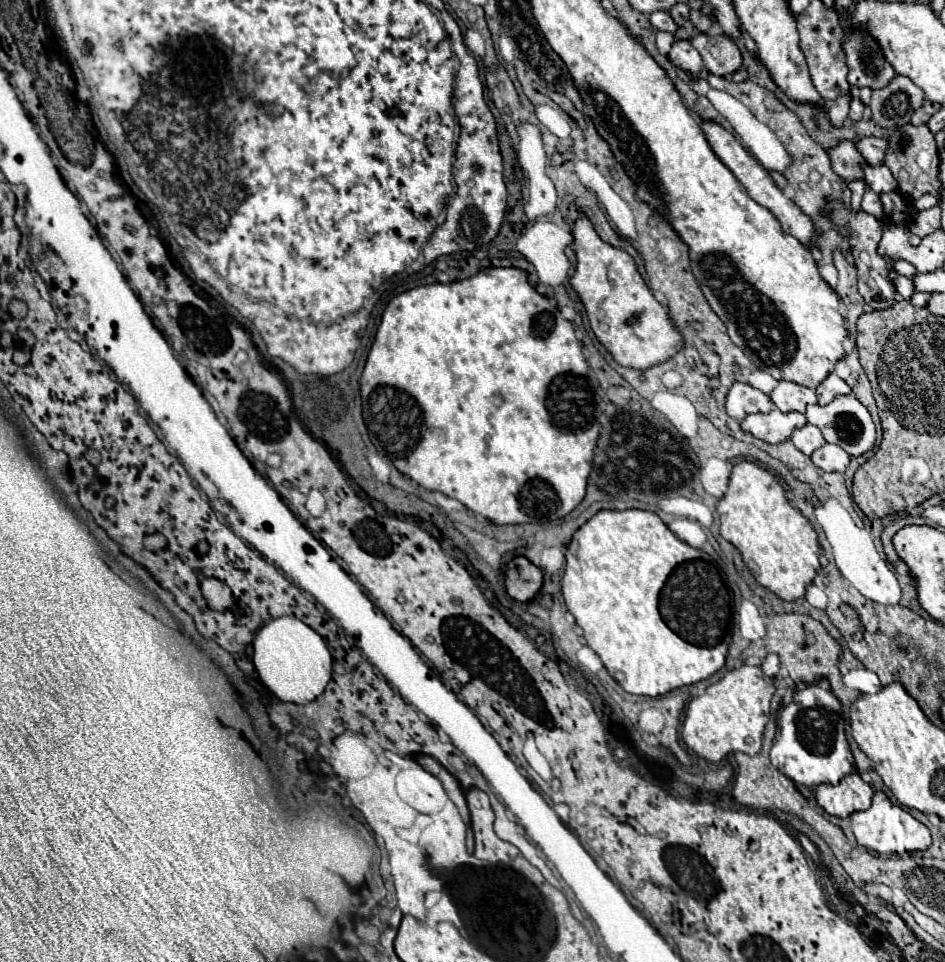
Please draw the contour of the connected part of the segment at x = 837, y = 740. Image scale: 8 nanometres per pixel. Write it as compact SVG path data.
M808 685L780 711L770 763L790 781L804 787L816 787L822 783L834 785L854 769L854 757L844 735L840 701L832 695L832 691L822 691L816 685Z

